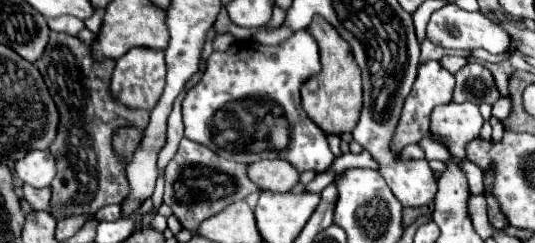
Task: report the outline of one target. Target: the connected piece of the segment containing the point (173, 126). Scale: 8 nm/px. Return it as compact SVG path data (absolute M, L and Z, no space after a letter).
M181 93L173 104L173 109L167 120L167 141L160 151L157 159L158 177L163 175L163 171L169 161L177 152L179 143L184 137L184 124L182 120L181 105L185 93Z

